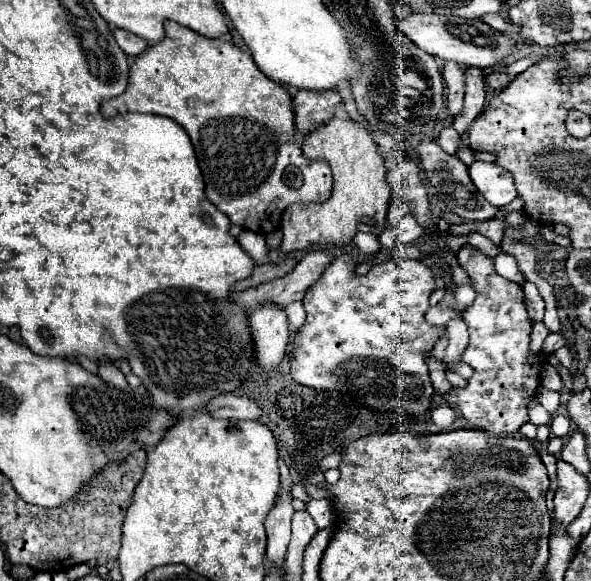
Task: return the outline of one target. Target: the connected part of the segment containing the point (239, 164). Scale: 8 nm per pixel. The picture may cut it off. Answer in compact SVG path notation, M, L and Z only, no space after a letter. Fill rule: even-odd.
M165 21L165 39L161 43L155 43L155 45L149 45L133 63L131 67L131 73L129 73L129 87L123 95L115 97L115 99L109 99L101 105L101 115L105 119L113 119L115 115L125 115L125 113L153 113L153 115L163 115L163 117L169 117L173 119L175 123L179 123L187 135L191 137L191 143L195 147L195 153L197 153L197 161L199 161L199 167L201 167L201 173L203 173L203 181L205 181L205 195L207 199L221 211L229 217L229 221L233 225L239 225L247 231L255 231L255 233L261 233L261 235L267 235L271 231L275 231L279 225L281 225L281 213L293 205L293 203L301 203L301 205L307 205L307 203L323 203L331 197L331 189L333 189L333 177L331 177L331 169L325 161L309 161L307 157L303 157L303 151L297 149L297 141L295 141L295 123L293 123L293 105L291 105L291 97L287 93L287 89L281 85L281 83L275 83L271 79L267 79L259 67L255 65L253 57L245 51L241 51L237 45L225 41L225 39L207 39L175 21ZM289 165L295 165L299 167L299 171L303 173L303 185L299 189L289 189L285 183L283 183L283 171L289 167Z

